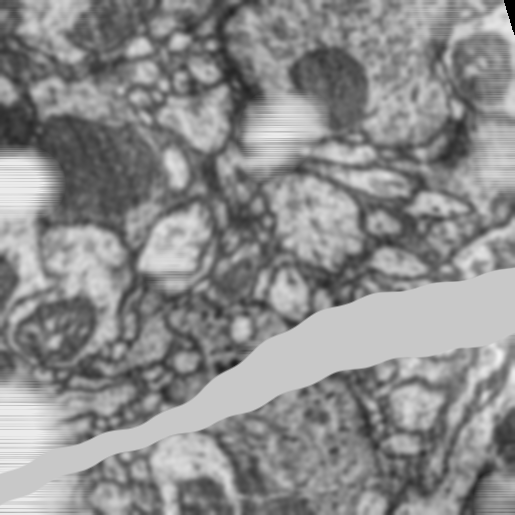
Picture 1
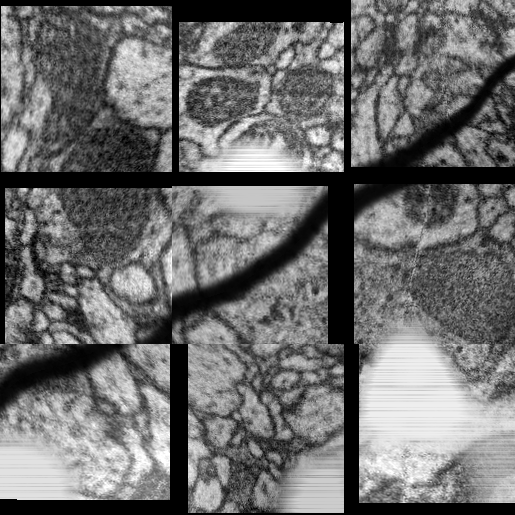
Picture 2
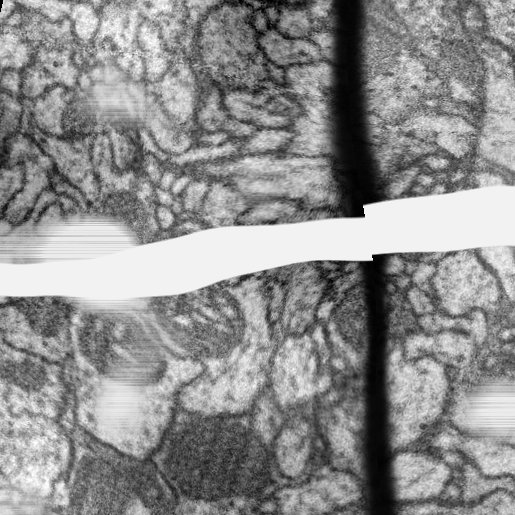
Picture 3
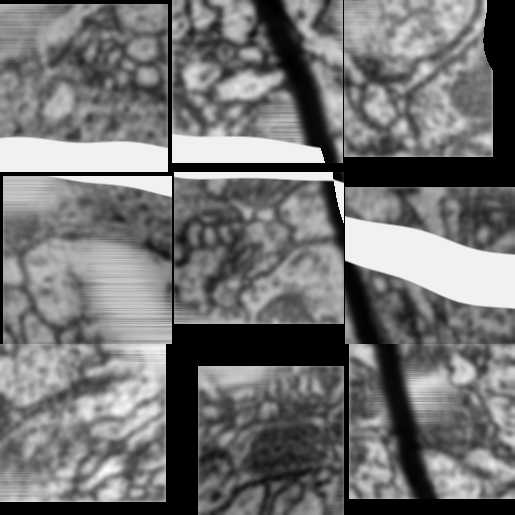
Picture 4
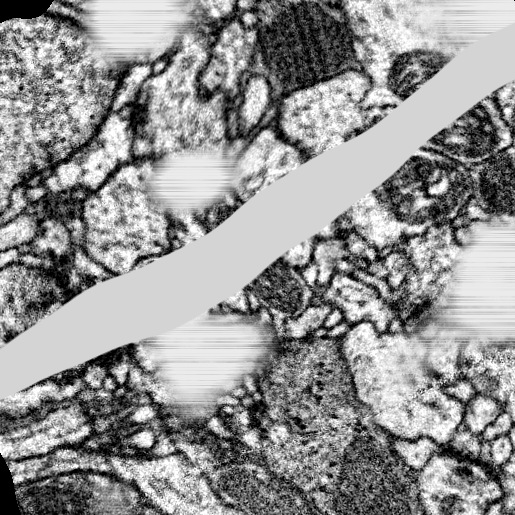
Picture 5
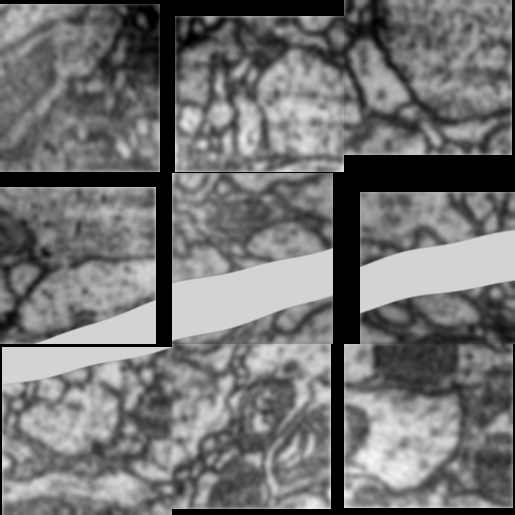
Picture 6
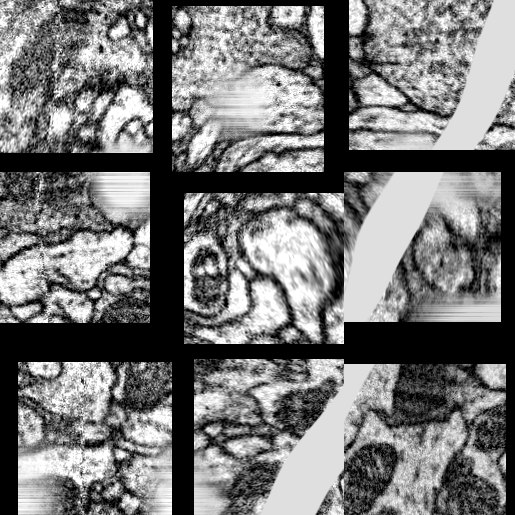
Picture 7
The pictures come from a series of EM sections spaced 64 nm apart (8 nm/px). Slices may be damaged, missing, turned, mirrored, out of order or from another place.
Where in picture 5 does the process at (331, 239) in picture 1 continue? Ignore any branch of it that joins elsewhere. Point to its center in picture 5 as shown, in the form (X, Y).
(127, 221)

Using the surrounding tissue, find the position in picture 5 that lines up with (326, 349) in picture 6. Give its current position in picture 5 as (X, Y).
(324, 109)

